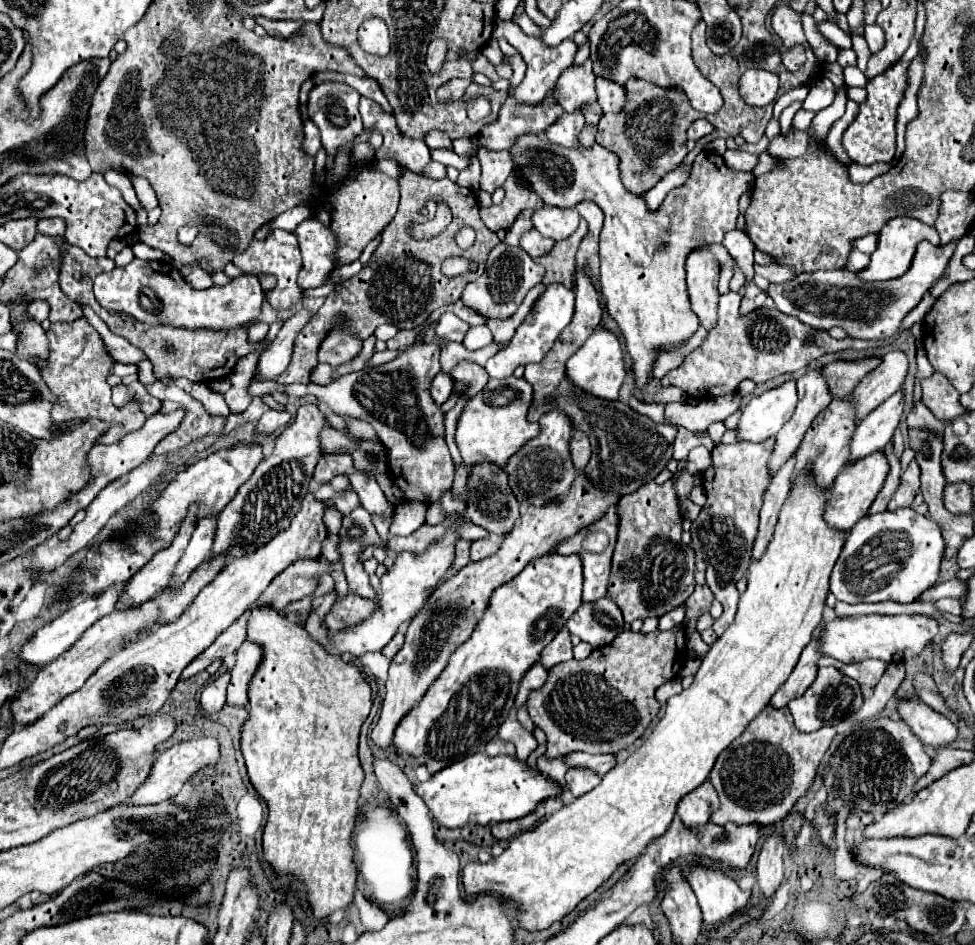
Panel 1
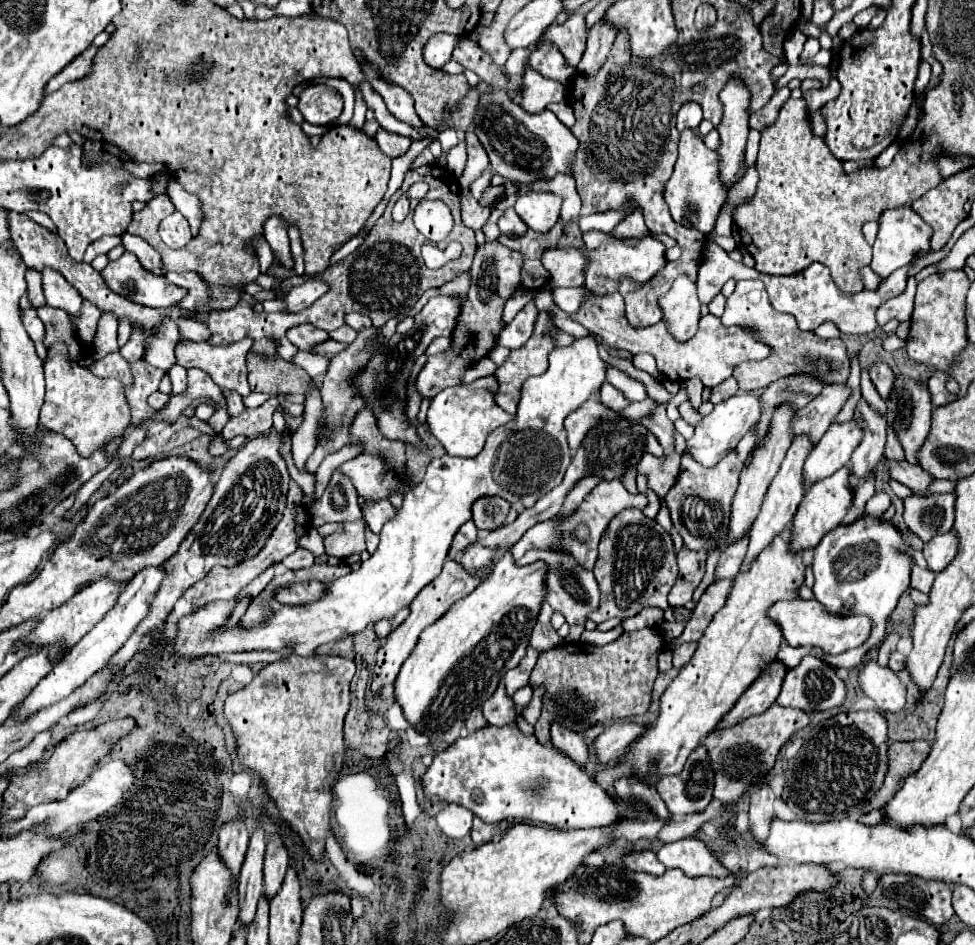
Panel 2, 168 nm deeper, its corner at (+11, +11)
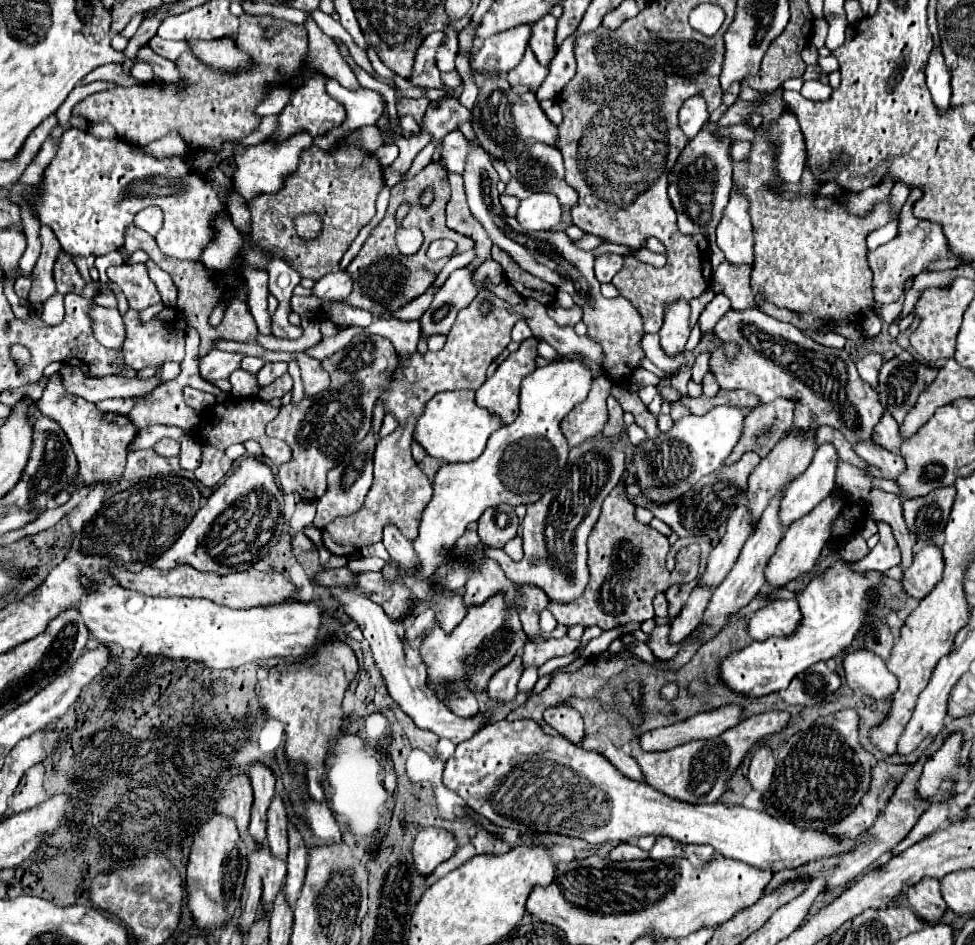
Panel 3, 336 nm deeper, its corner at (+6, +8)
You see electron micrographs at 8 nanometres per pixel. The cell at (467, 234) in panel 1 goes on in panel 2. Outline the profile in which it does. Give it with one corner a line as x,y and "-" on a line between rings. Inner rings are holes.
420,201
414,207
414,225
416,229
430,241
442,241
454,221
450,215
450,209
442,201

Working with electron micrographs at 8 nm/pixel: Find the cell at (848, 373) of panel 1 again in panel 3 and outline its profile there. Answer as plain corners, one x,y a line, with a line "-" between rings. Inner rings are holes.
777,398
771,404
755,406
745,418
745,430
737,448
725,460
725,464
737,462
747,450
765,458
781,436
793,428
795,404
789,398

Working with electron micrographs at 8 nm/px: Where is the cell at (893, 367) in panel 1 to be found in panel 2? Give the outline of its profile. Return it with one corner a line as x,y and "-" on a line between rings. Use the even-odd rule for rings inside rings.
826,385
806,407
798,409
792,417
792,433
806,435
812,445
820,441
826,429
832,425
842,403
850,397
848,385

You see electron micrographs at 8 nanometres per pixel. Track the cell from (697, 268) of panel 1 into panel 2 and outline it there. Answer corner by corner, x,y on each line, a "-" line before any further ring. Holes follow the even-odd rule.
680,275
672,283
670,291
658,297
658,305
662,309
662,321
676,341
688,341
696,333
700,301
694,281
688,281
688,277

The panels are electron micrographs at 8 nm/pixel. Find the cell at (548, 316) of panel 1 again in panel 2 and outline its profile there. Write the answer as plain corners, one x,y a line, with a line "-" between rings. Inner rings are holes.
530,301
522,311
518,311
518,315
514,317
514,321
508,323
508,325
502,329
502,333
498,335
496,345
508,347
508,349
518,349
518,347
522,347
522,345
530,339
530,335
532,335
536,317
538,317
538,311
536,311
534,303

